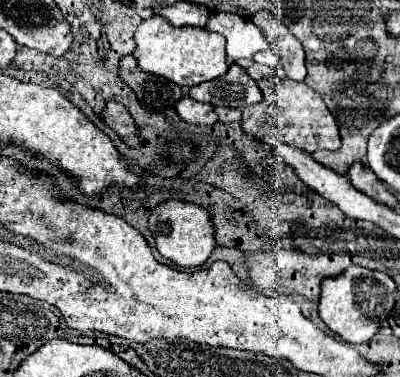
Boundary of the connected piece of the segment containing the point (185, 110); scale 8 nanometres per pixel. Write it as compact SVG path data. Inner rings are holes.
M184 96L182 100L176 102L176 112L188 124L204 124L206 126L206 124L216 124L218 122L218 114L214 112L212 104L196 102L190 96Z

